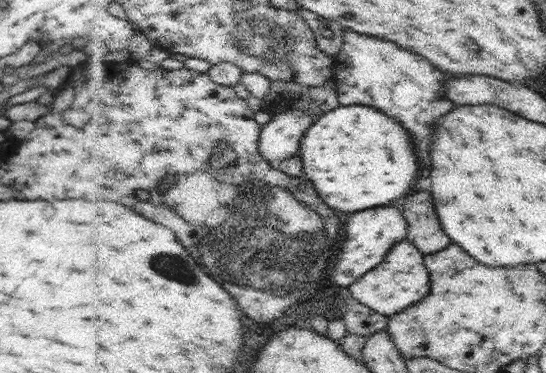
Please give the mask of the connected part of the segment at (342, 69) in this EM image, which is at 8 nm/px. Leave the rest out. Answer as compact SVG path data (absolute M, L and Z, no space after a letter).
M352 29L345 31L345 44L338 55L338 91L344 106L376 106L386 111L390 117L398 119L408 127L418 145L418 155L424 159L424 179L432 175L432 145L436 135L436 123L440 117L454 111L458 104L453 99L446 99L447 83L450 73L438 69L430 59L400 47L394 41L380 37L370 37L356 33Z

